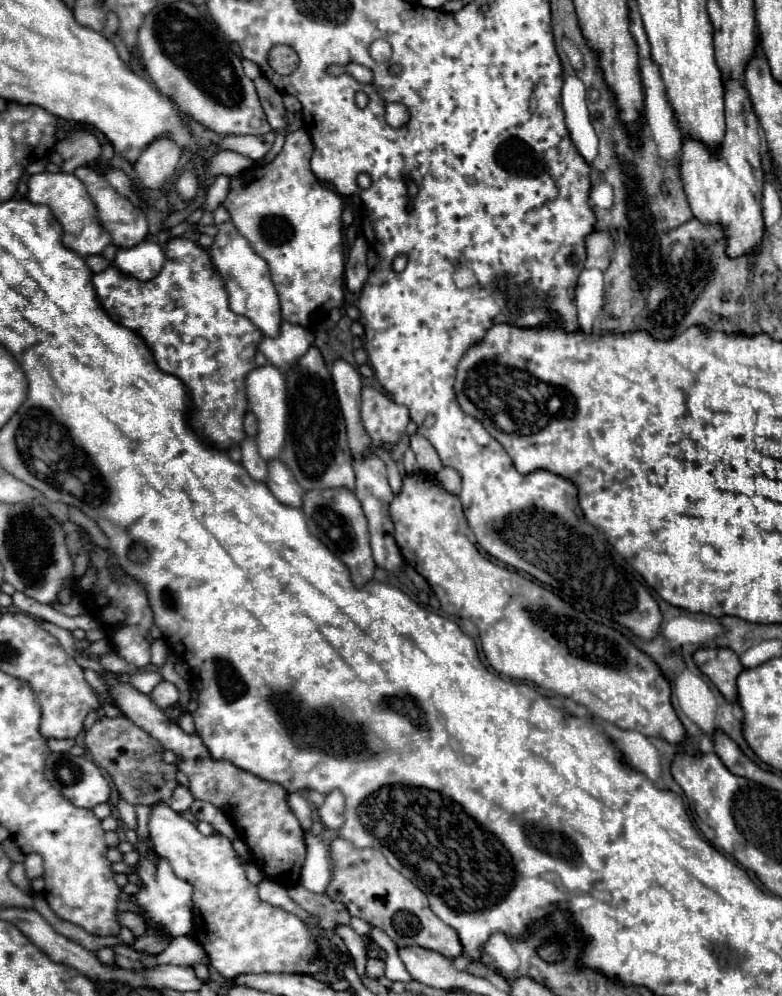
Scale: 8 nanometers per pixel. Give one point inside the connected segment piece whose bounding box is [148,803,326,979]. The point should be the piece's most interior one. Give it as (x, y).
(243, 935)

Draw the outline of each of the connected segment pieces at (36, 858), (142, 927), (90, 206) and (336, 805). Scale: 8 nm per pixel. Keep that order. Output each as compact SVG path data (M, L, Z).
M32 853L32 855L26 855L26 861L24 861L24 867L26 867L26 877L32 881L36 877L42 877L44 875L44 869L42 869L42 859L40 855Z
M130 911L120 913L120 923L124 927L128 927L134 937L140 937L146 933L146 923L144 923L144 919L140 919L138 913L130 913Z
M48 171L32 175L28 181L28 201L36 203L36 205L48 205L50 207L52 215L60 221L60 225L64 229L64 237L62 237L64 247L68 247L70 251L76 251L80 257L100 255L104 251L104 247L110 243L110 235L100 225L96 205L92 203L84 183L80 179L76 179L74 175L70 175L70 173L48 173Z
M330 791L318 807L318 815L324 827L340 829L344 825L344 795L340 791Z

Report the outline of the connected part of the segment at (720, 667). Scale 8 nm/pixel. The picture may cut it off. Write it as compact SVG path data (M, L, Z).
M698 649L694 653L698 669L718 687L726 701L736 699L736 677L744 671L738 655L730 649Z

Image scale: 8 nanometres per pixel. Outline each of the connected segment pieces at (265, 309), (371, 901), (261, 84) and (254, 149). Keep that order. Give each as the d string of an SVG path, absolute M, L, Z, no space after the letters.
M224 205L216 207L214 225L218 227L218 235L214 239L214 245L210 247L210 257L214 261L214 267L218 269L218 273L222 275L222 279L226 283L228 297L230 297L228 299L230 309L238 315L248 317L262 331L264 337L278 335L280 323L282 323L280 301L278 301L276 289L272 287L272 279L268 275L268 265L264 263L264 259L260 259L260 255L256 255L252 251L252 247L248 247L248 241L236 231Z
M336 837L330 843L330 859L332 879L326 895L336 903L344 903L352 917L360 917L366 923L382 929L398 945L420 945L448 959L462 955L462 945L456 931L432 913L426 895L412 881L400 875L400 871L390 867L380 851L358 849L346 839Z
M258 77L254 83L256 83L256 91L258 91L260 101L264 105L270 127L276 131L286 129L286 109L282 105L280 91L276 91L276 87L272 87L266 77Z
M269 132L262 136L246 135L246 137L222 137L220 143L216 143L216 149L228 149L236 151L240 155L246 155L254 161L262 159L272 148L275 141L275 134Z

